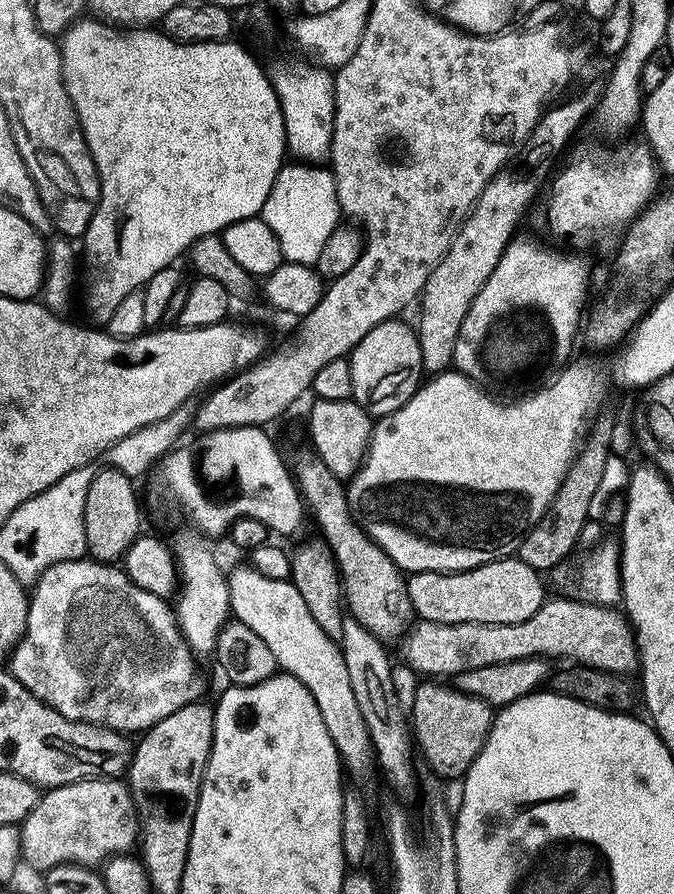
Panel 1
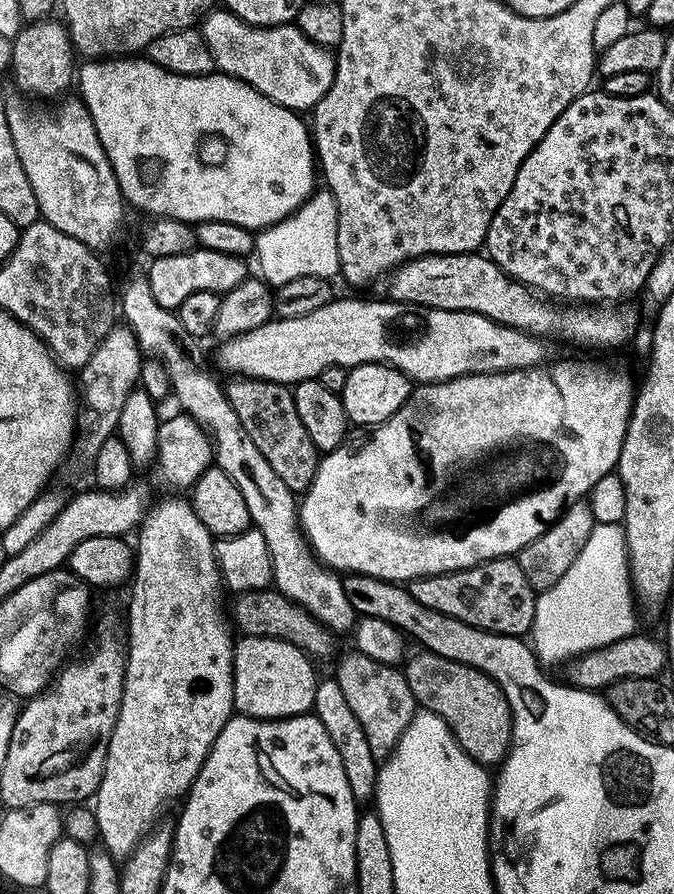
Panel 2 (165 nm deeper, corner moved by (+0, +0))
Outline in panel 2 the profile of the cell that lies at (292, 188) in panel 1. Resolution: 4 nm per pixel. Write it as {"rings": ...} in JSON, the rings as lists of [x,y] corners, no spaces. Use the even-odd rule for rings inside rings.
{"rings":[[[326,188],[317,189],[299,210],[255,235],[253,253],[258,260],[261,279],[277,288],[295,278],[337,277],[340,270],[337,228],[337,203]]]}

